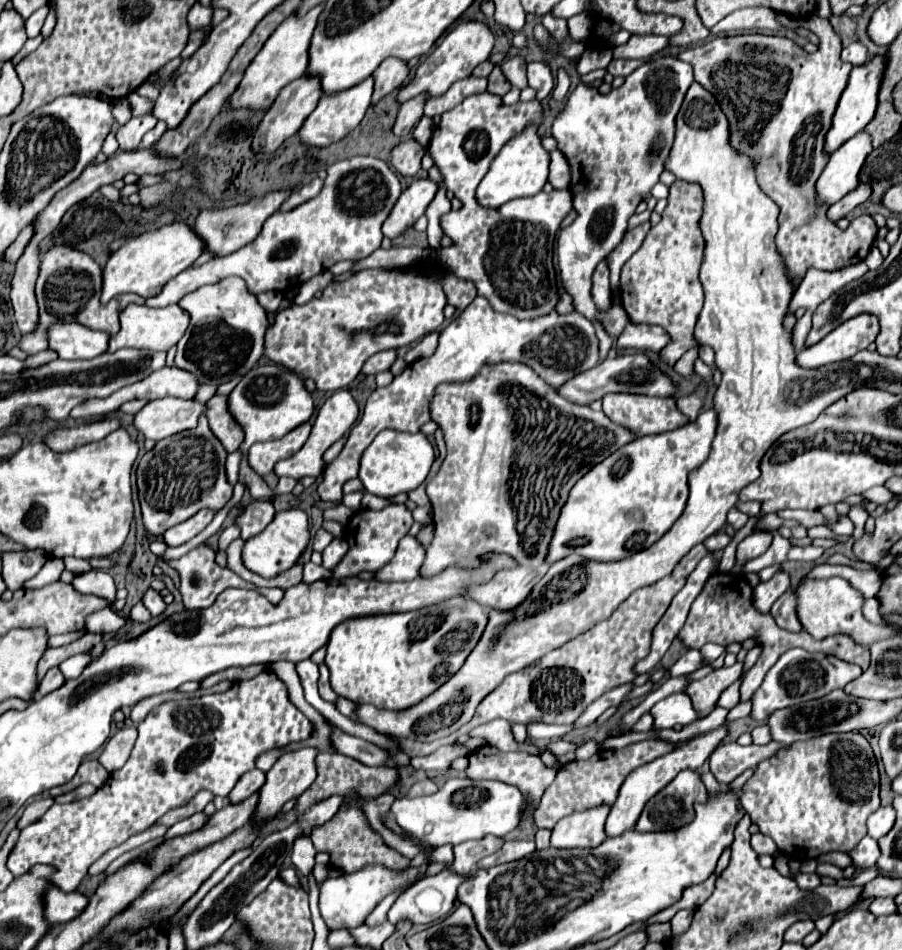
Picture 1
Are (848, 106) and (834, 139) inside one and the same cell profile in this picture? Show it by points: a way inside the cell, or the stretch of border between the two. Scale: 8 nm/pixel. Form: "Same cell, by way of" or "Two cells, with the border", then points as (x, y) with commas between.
Same cell, by way of (844, 123)

